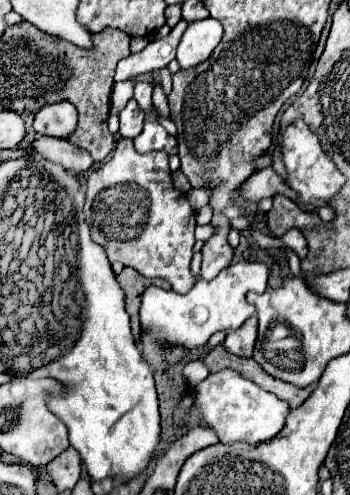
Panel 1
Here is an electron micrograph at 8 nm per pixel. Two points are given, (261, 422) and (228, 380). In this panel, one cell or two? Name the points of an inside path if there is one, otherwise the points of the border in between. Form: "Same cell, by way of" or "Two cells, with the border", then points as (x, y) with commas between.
Same cell, by way of (251, 412)

